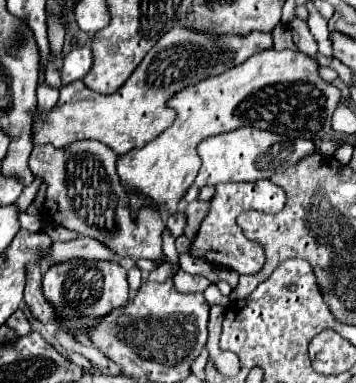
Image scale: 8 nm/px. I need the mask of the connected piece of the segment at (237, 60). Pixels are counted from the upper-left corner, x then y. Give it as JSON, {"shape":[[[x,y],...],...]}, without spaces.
{"shape":[[[177,25],[151,47],[131,77],[113,95],[93,93],[83,85],[83,81],[63,85],[55,109],[47,113],[43,121],[35,115],[33,143],[65,147],[73,141],[97,139],[109,145],[115,153],[127,153],[133,147],[143,147],[175,121],[175,109],[167,107],[173,93],[195,85],[205,77],[225,73],[227,69],[241,65],[253,53],[269,49],[271,45],[271,33],[253,31],[247,35],[211,35]]]}

